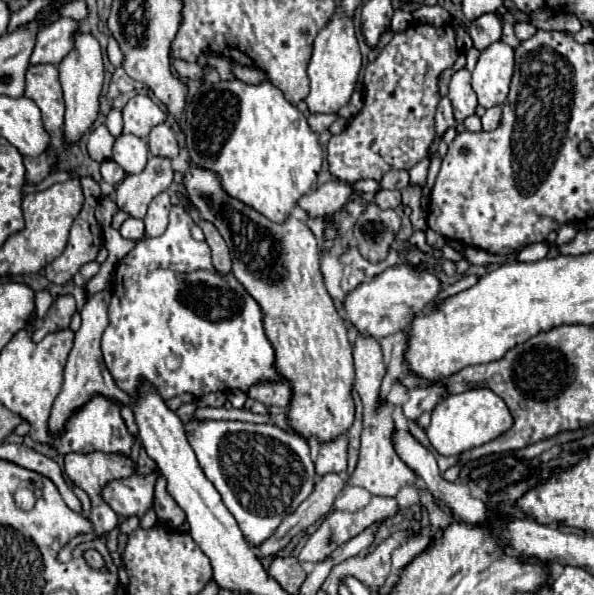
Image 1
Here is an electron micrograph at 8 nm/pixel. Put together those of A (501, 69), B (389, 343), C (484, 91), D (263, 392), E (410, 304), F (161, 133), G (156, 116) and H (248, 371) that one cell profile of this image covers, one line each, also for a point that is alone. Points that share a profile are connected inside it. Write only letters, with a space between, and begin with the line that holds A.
A C
B
D
E
F
G
H

